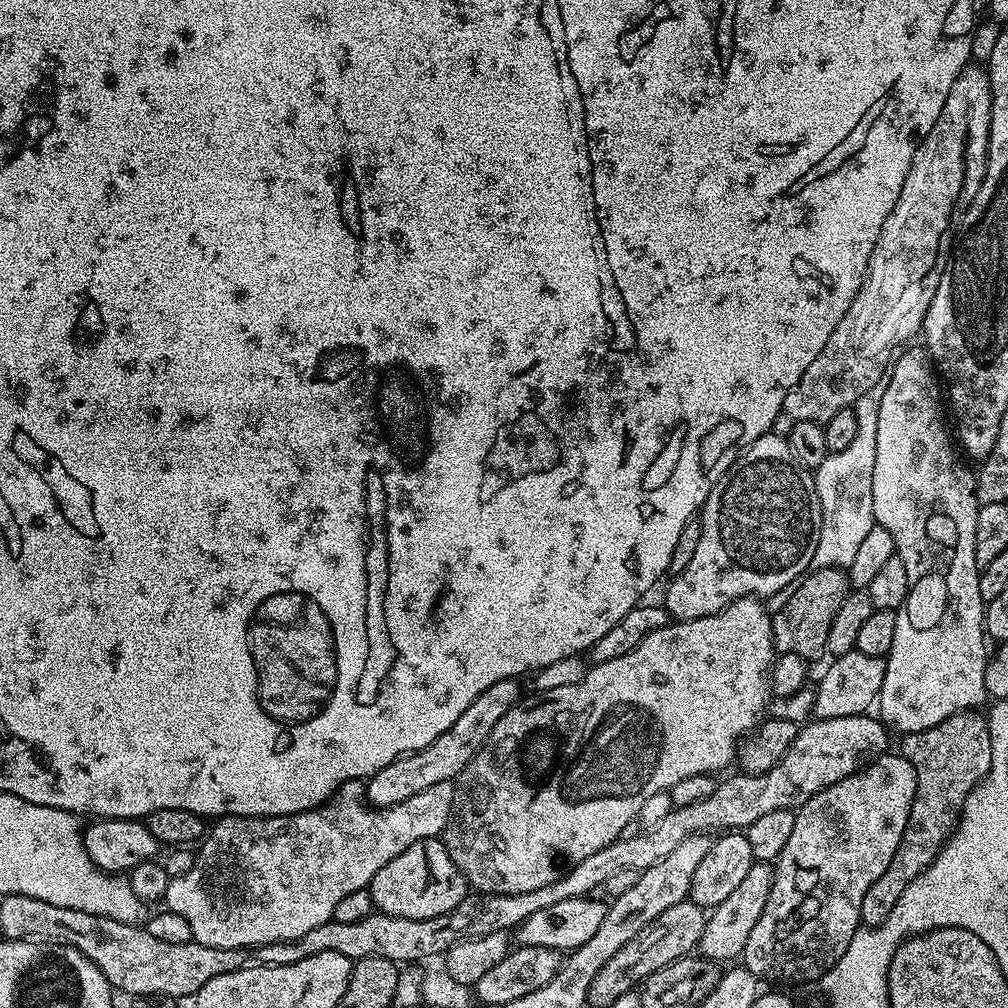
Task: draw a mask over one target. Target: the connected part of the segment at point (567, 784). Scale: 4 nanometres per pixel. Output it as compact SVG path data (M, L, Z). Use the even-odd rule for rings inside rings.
M744 596L740 600L730 602L721 612L703 616L697 620L681 620L669 623L662 630L654 630L654 634L646 634L642 642L630 654L622 654L618 658L610 658L610 662L592 664L584 673L584 680L570 686L559 686L557 689L546 690L539 693L541 704L532 704L529 708L517 706L511 708L490 730L484 739L480 753L460 771L455 781L456 797L452 807L452 816L444 828L442 839L454 866L468 879L469 885L477 892L493 892L494 894L526 894L526 890L538 890L541 886L550 886L573 864L582 862L582 858L590 858L592 848L588 844L588 824L612 824L612 828L604 828L598 838L599 846L610 846L620 839L626 822L639 817L642 805L646 798L653 794L671 790L675 784L686 778L694 778L705 774L717 774L728 763L735 761L742 741L761 723L766 712L766 705L770 700L770 685L768 673L772 670L774 659L774 645L772 643L772 618L769 609L764 609L759 599ZM524 728L532 730L552 730L560 728L558 735L558 759L554 767L548 772L544 785L537 792L532 792L530 785L524 781L525 773L522 771L521 752L525 743Z

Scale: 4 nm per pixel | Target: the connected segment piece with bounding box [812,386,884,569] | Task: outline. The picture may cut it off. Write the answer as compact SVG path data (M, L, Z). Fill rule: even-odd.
M874 387L854 405L858 420L858 434L855 435L854 442L851 442L846 450L829 452L828 457L814 470L816 489L822 506L822 526L820 527L818 546L814 550L814 558L812 559L813 569L847 569L848 564L854 562L854 553L858 550L858 545L865 540L866 534L870 534L872 529L874 523L874 494L872 493L874 486L874 442L878 430L878 406L883 393L883 387Z

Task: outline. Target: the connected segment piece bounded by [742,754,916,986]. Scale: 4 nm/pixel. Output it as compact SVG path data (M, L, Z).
M903 754L895 755L877 756L853 776L834 782L834 786L814 794L795 809L794 830L782 854L774 861L766 908L754 930L750 930L750 938L744 947L743 967L748 968L757 981L773 980L776 986L819 981L836 965L838 958L846 954L850 938L854 938L862 924L862 898L866 898L866 890L886 874L886 866L890 866L890 858L894 858L894 850L898 850L898 842L902 842L910 806L914 802L914 766Z

